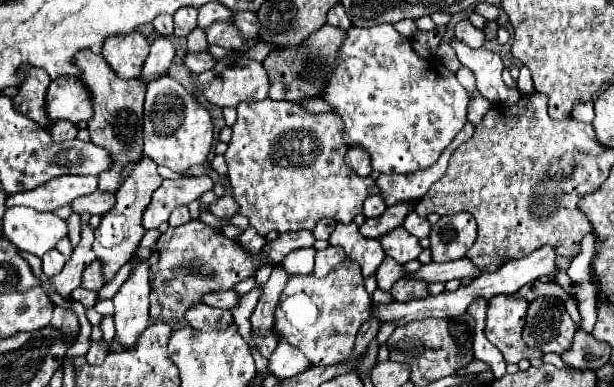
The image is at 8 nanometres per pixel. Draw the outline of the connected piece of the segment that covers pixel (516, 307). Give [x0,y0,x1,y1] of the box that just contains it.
[486,296,542,364]

